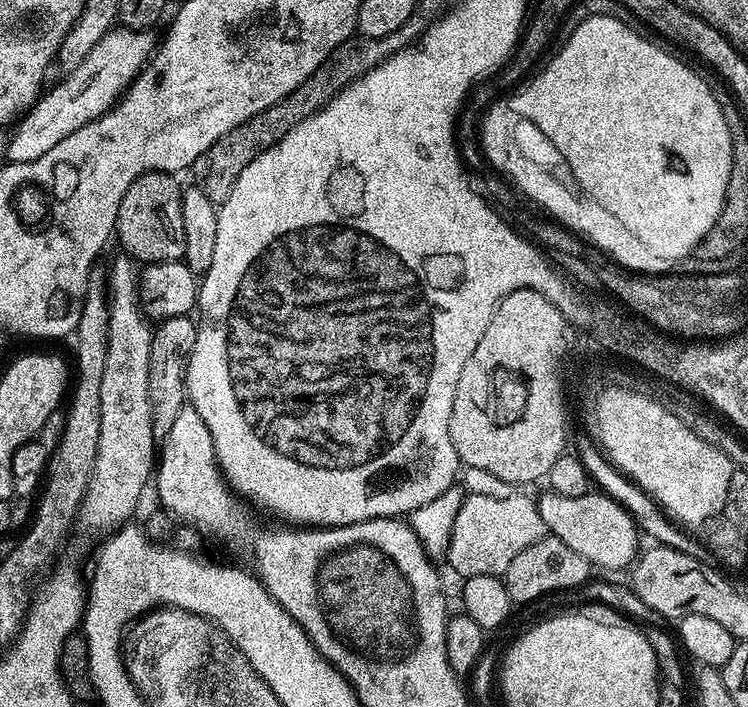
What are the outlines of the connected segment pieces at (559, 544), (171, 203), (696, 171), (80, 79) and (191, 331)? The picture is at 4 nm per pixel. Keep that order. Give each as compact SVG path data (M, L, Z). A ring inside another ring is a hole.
M548 534L543 540L534 542L534 546L526 546L522 554L506 566L502 577L506 586L506 594L510 594L513 605L532 604L535 600L540 600L543 596L548 596L551 592L567 593L573 588L580 588L589 583L590 577L594 572L593 565L588 563L582 554L574 554L566 542L562 542L557 536ZM589 575L589 576L588 576Z
M147 172L139 176L126 190L126 198L122 198L122 206L118 206L115 239L125 253L133 261L143 262L145 265L162 263L167 260L183 261L184 235L182 234L182 206L180 205L181 185L176 185L177 177L167 172Z
M591 16L586 18L586 22L575 25L564 49L524 89L515 93L516 108L524 112L524 116L532 116L532 120L536 120L536 124L540 124L540 128L544 128L544 132L548 132L548 136L560 144L560 152L568 156L568 164L576 168L576 176L584 180L584 188L589 188L597 199L608 204L608 208L612 208L612 212L616 212L616 216L620 216L620 220L624 220L624 224L628 224L628 228L632 228L636 236L640 236L640 240L652 248L652 252L660 252L660 256L678 256L687 251L691 244L696 244L704 233L708 233L714 226L716 216L722 214L722 181L731 178L732 168L730 132L716 101L713 85L708 85L690 65L683 64L678 57L671 56L654 41L639 36L634 29L632 24L623 24L613 16Z
M125 27L114 28L104 35L74 71L67 73L52 90L47 89L20 118L16 132L9 137L5 159L21 164L42 158L63 138L108 112L151 59L158 43L153 35L150 30L142 32Z
M191 315L168 317L155 325L150 346L150 374L148 389L150 390L150 406L152 407L152 429L157 441L167 440L170 426L174 426L174 418L186 406L184 391L184 369L188 355L194 350L197 321Z

